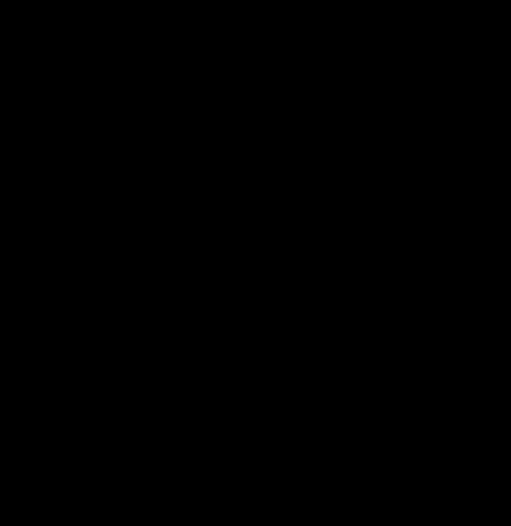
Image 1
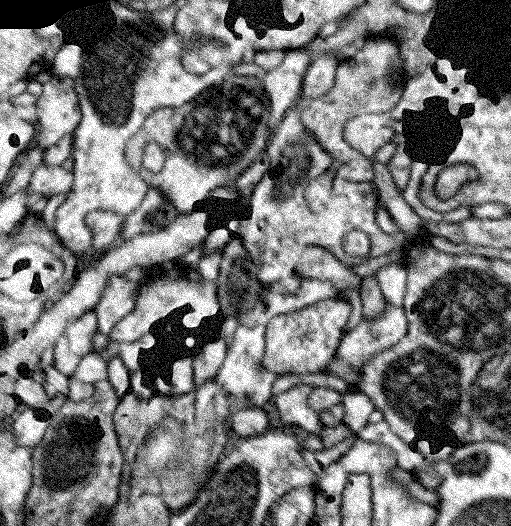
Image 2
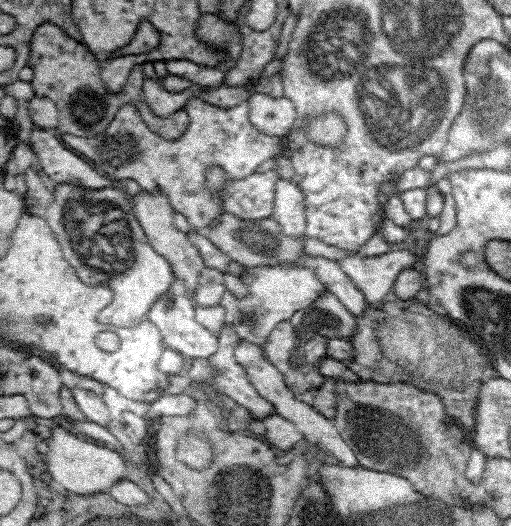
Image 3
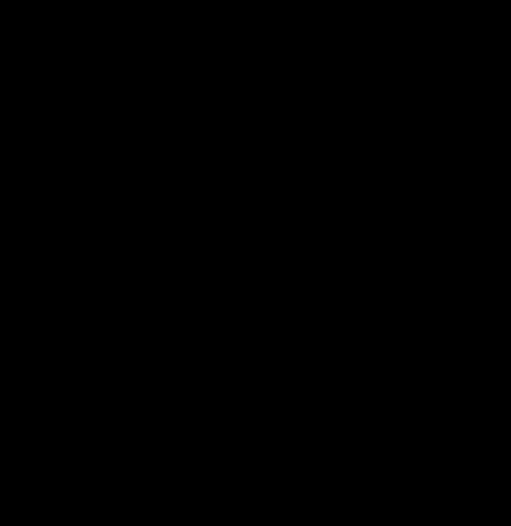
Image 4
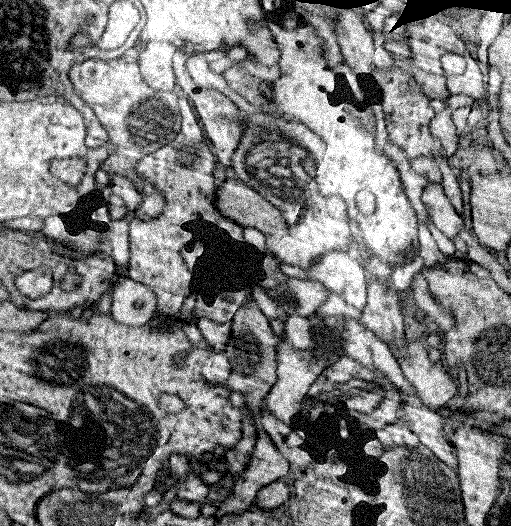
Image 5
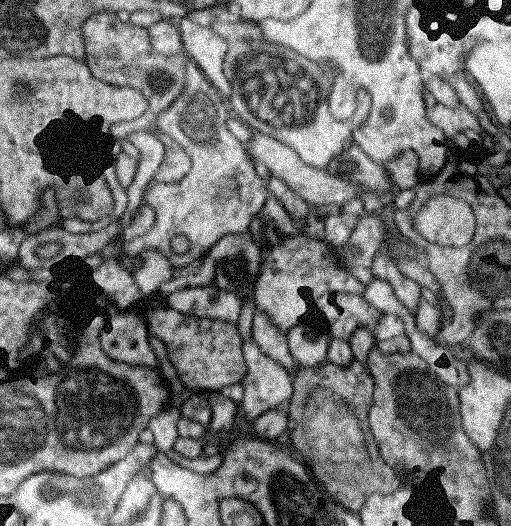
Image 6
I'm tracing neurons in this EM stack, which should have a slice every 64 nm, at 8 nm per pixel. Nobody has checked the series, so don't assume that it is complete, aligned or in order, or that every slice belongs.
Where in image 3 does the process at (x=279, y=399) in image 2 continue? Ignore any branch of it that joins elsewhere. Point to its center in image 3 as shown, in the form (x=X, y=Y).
(x=395, y=233)

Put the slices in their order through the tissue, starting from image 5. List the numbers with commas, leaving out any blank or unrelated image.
5, 3, 6, 2

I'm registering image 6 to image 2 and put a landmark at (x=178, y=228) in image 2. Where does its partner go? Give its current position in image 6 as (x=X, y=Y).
(x=324, y=176)

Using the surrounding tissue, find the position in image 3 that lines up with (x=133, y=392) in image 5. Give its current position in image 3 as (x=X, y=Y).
(x=356, y=125)

